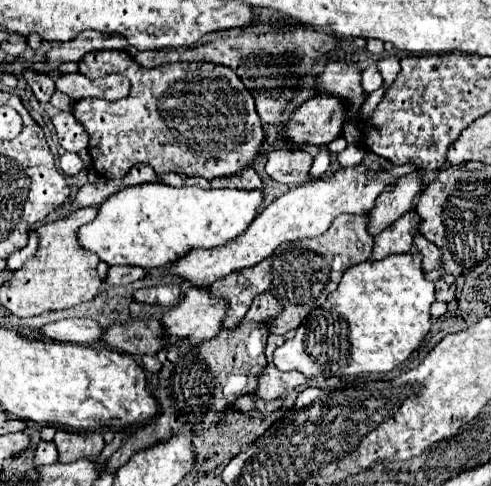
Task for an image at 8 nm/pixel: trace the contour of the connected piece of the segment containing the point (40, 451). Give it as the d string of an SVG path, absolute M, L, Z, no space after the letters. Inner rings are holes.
M40 442L34 450L34 466L54 464L56 462L56 448L54 442Z

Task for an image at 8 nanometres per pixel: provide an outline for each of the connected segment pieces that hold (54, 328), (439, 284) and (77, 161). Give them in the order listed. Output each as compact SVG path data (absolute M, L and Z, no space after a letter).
M70 318L44 324L40 328L40 336L56 342L70 342L70 344L98 344L100 340L100 324L90 318Z
M438 278L434 284L436 284L436 300L442 300L442 302L454 300L454 286L448 286L442 278Z
M64 152L62 156L60 156L60 168L62 168L62 172L66 174L66 176L74 176L74 174L78 174L80 170L92 170L92 166L90 164L86 164L78 154L74 154L74 152Z

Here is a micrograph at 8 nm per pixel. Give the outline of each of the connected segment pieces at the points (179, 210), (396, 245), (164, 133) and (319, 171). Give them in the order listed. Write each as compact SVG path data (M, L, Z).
M150 182L150 184L140 184L140 186L130 186L124 188L116 194L112 194L100 208L98 216L78 228L78 244L94 252L102 262L108 266L118 266L118 264L130 264L130 266L140 266L140 268L164 268L170 266L172 262L184 258L190 250L198 248L216 248L222 246L236 236L240 236L248 224L254 220L258 206L262 204L262 192L260 190L202 190L196 186L188 188L172 188L162 182Z
M416 212L404 214L396 224L388 226L384 232L380 232L374 238L374 250L370 260L382 260L390 254L408 254L412 252L412 230L416 230L420 224L420 218Z
M96 50L86 54L80 62L80 74L94 80L109 74L122 74L130 80L130 94L122 100L108 102L100 98L82 98L74 102L74 118L86 128L90 142L88 152L92 156L94 170L104 178L124 178L136 164L148 164L154 168L158 180L164 174L176 172L184 176L202 176L212 180L216 176L230 176L254 164L264 142L264 130L260 116L254 108L252 94L244 88L242 80L232 68L220 64L164 64L158 68L142 68L124 50Z
M320 148L320 152L318 152L316 158L314 158L314 164L312 164L312 168L310 168L310 176L312 176L312 178L324 176L324 172L328 170L328 166L330 166L328 148Z

